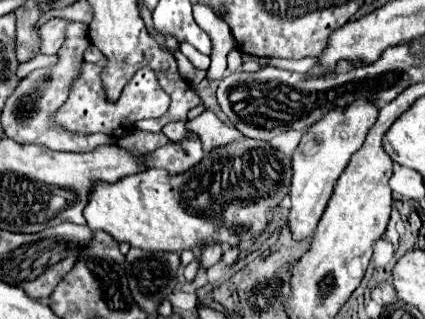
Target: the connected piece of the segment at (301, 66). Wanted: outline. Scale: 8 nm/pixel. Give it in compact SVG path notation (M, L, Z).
M308 57L308 59L302 59L302 61L282 61L282 59L256 59L256 61L260 65L274 65L274 67L282 67L282 69L306 73L310 67L314 67L319 62L319 58Z

